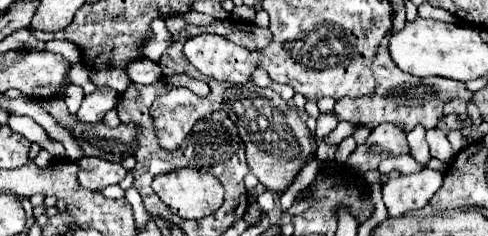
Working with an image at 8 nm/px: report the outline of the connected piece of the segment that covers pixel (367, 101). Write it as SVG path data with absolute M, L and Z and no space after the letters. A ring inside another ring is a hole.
M378 53L376 61L372 65L372 73L376 79L376 91L372 95L360 97L360 99L340 99L336 101L334 113L338 117L338 121L348 121L354 125L362 125L368 129L378 127L380 123L394 123L396 127L400 127L402 131L410 131L416 125L424 125L426 129L432 129L438 125L440 117L444 115L444 103L448 103L450 99L464 99L466 103L472 103L472 91L466 89L466 85L462 81L454 81L454 79L438 79L438 77L412 77L410 73L400 71L390 53Z

